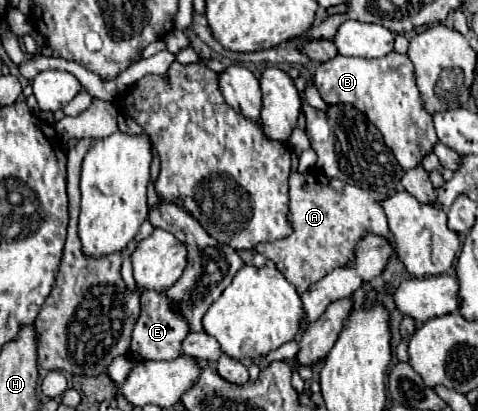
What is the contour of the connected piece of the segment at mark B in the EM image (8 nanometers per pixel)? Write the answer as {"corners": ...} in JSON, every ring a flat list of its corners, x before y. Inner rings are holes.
{"corners":[[390,52,376,60,336,54,316,68,314,86,326,104,352,104,354,108,362,110,382,132,386,146,390,146,404,170,422,166,424,156,432,152,438,142,434,124,430,122,432,116,426,112,416,86,414,64,404,54]]}

